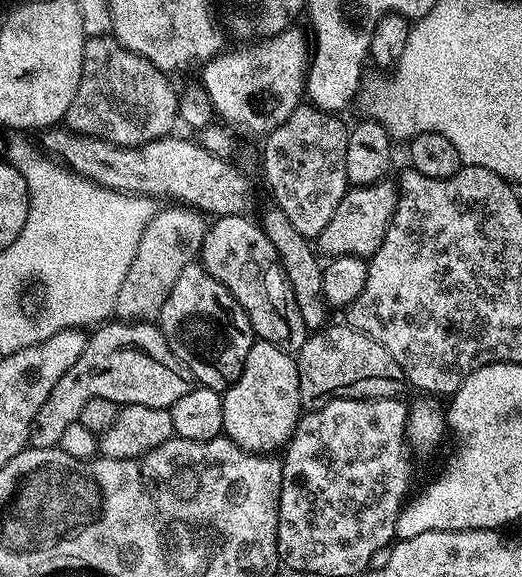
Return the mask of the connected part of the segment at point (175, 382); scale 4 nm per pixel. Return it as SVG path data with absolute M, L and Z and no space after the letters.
M116 319L111 323L101 324L93 333L96 334L91 334L87 338L82 355L79 355L77 362L58 379L58 383L50 392L50 397L38 411L30 440L35 448L51 449L59 446L62 431L66 431L66 427L70 427L74 422L80 420L82 407L95 397L114 399L114 403L121 407L141 405L142 407L171 410L172 405L178 403L178 399L182 399L182 395L186 395L186 391L194 388L191 371L182 363L182 359L178 359L178 355L174 355L174 351L170 351L170 343L166 343L159 324L125 323Z

